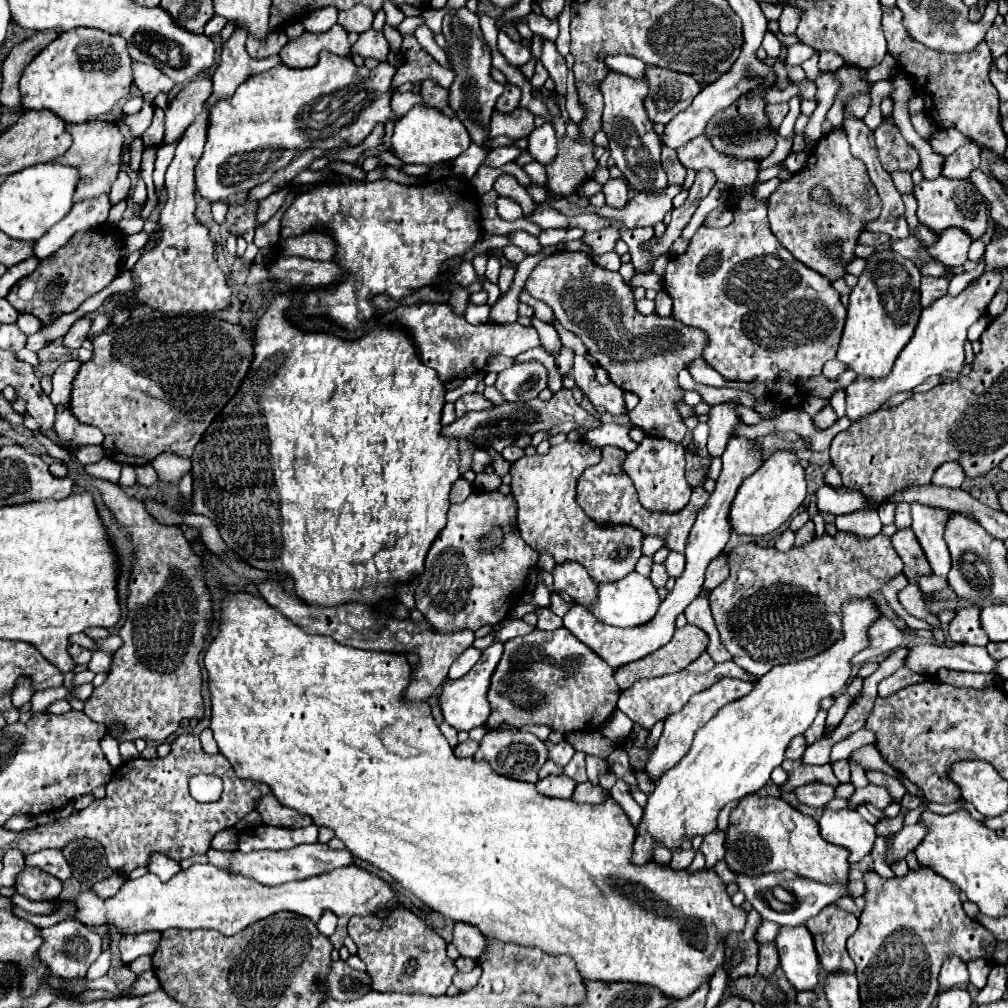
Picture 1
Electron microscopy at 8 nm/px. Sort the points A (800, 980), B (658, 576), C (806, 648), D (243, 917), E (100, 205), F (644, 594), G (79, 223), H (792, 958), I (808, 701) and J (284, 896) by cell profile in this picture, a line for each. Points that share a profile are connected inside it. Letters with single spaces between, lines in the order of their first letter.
A H
B
C
D J
E G
F
I

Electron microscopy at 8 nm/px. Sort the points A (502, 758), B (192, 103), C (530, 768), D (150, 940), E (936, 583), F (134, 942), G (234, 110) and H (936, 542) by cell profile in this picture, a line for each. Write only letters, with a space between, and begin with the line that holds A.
A C
B
D F
E
G
H

